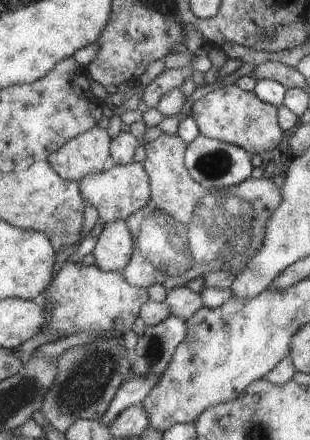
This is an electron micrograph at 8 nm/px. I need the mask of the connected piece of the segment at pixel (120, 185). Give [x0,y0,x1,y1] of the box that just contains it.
[79,162,151,223]

